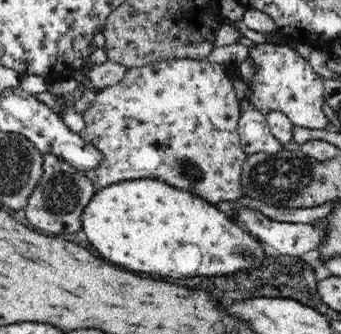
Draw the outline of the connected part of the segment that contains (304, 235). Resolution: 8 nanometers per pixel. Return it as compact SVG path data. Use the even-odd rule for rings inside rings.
M242 209L239 216L245 222L248 233L276 248L280 254L302 256L316 250L324 238L324 231L317 225L276 222L248 209Z

